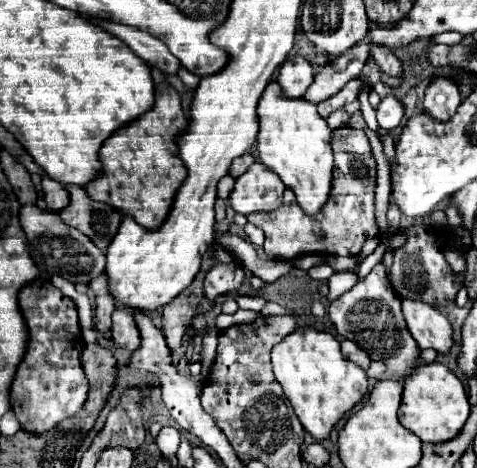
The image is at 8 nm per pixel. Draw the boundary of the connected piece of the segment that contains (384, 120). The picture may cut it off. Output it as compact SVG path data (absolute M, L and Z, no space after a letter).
M386 96L384 100L380 100L380 104L376 106L376 118L378 118L378 126L384 130L396 128L400 124L404 116L404 108L402 104L394 98L394 96Z

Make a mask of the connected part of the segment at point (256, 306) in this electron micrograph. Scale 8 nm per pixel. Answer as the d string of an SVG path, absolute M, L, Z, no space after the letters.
M236 294L234 300L238 302L240 308L244 310L254 310L254 312L260 312L266 304L266 300L262 296L242 296L242 294Z

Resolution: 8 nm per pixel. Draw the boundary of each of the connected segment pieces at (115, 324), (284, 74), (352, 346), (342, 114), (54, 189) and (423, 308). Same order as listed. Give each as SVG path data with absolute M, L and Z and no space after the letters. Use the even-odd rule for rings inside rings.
M116 308L112 314L112 338L116 348L136 350L140 346L140 332L132 318L132 312L126 308Z
M302 56L288 58L280 72L278 72L278 84L290 98L300 98L308 90L310 82L314 82L314 68L312 64Z
M344 340L342 342L342 354L344 354L344 358L348 358L348 360L356 362L358 366L362 366L364 370L368 370L368 366L372 362L370 356L356 342L350 342L350 340Z
M336 110L336 112L332 112L328 118L326 118L326 122L328 122L328 126L332 128L332 130L336 130L336 128L342 128L342 126L346 126L348 124L348 114L346 114L346 110Z
M42 176L42 192L44 192L44 202L48 204L50 210L58 212L62 210L64 206L68 206L68 192L64 190L64 186L60 182L54 182L50 176ZM62 186L62 190L60 190Z
M400 298L400 302L406 326L418 346L422 350L434 348L436 352L448 352L452 346L452 326L448 318L426 302L406 298Z

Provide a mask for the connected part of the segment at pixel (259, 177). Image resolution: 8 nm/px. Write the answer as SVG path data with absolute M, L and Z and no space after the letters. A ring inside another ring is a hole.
M256 162L246 174L236 178L228 202L234 212L244 216L252 212L270 212L282 206L284 188L286 186L278 176L274 176L274 172L270 172L264 164Z

